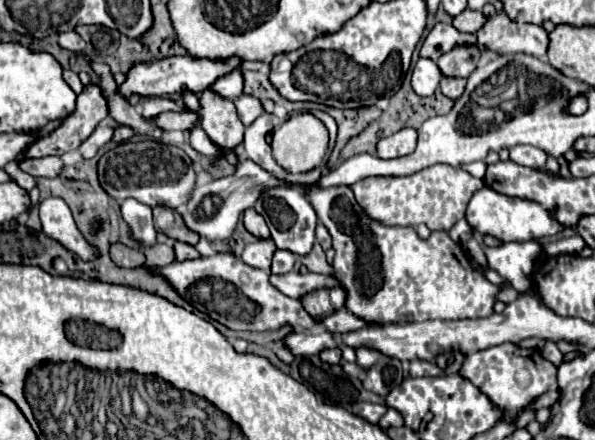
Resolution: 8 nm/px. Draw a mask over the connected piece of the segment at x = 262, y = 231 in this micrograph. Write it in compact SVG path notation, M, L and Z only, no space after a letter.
M244 211L244 227L258 239L270 239L268 225L264 223L264 217L256 215L256 211Z

